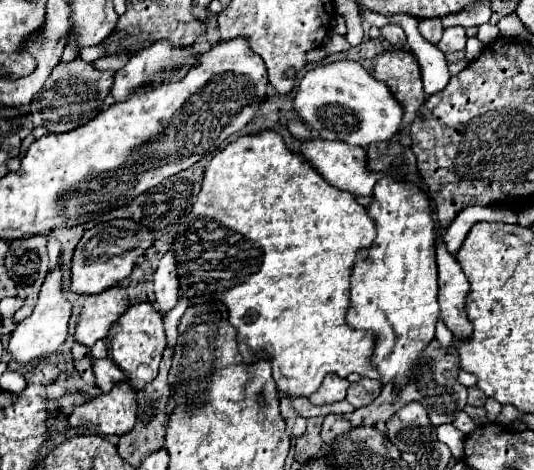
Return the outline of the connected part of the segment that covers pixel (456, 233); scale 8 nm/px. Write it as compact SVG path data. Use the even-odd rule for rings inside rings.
M469 205L469 207L463 207L443 233L443 241L449 249L449 253L457 253L457 249L463 243L465 235L473 227L473 223L477 223L477 221L517 223L517 213L511 207L499 207L499 205L491 205L491 207Z

